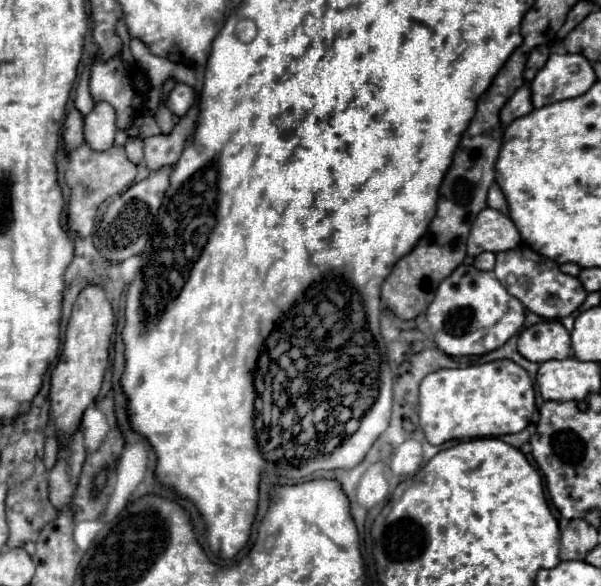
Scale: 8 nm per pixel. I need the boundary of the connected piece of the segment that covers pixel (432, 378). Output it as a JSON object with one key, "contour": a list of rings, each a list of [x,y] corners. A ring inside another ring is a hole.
{"contour":[[[510,359],[462,369],[438,369],[428,373],[420,383],[420,427],[432,445],[442,445],[452,439],[502,437],[518,433],[532,421],[534,409],[532,379]]]}

